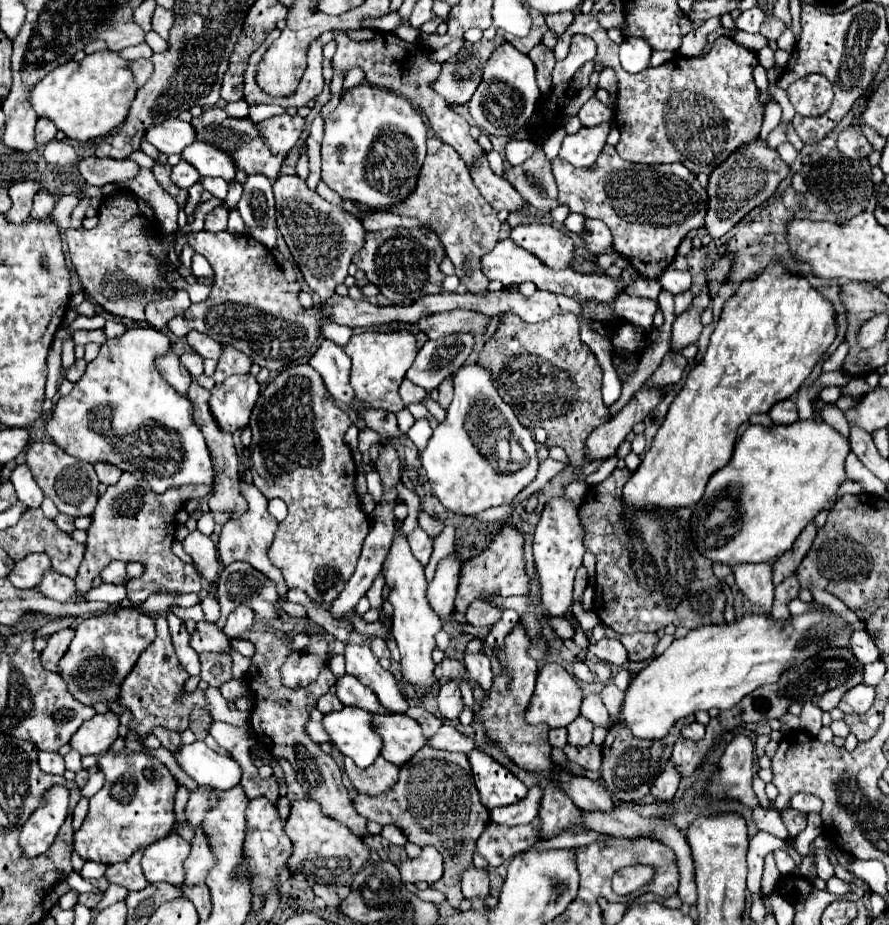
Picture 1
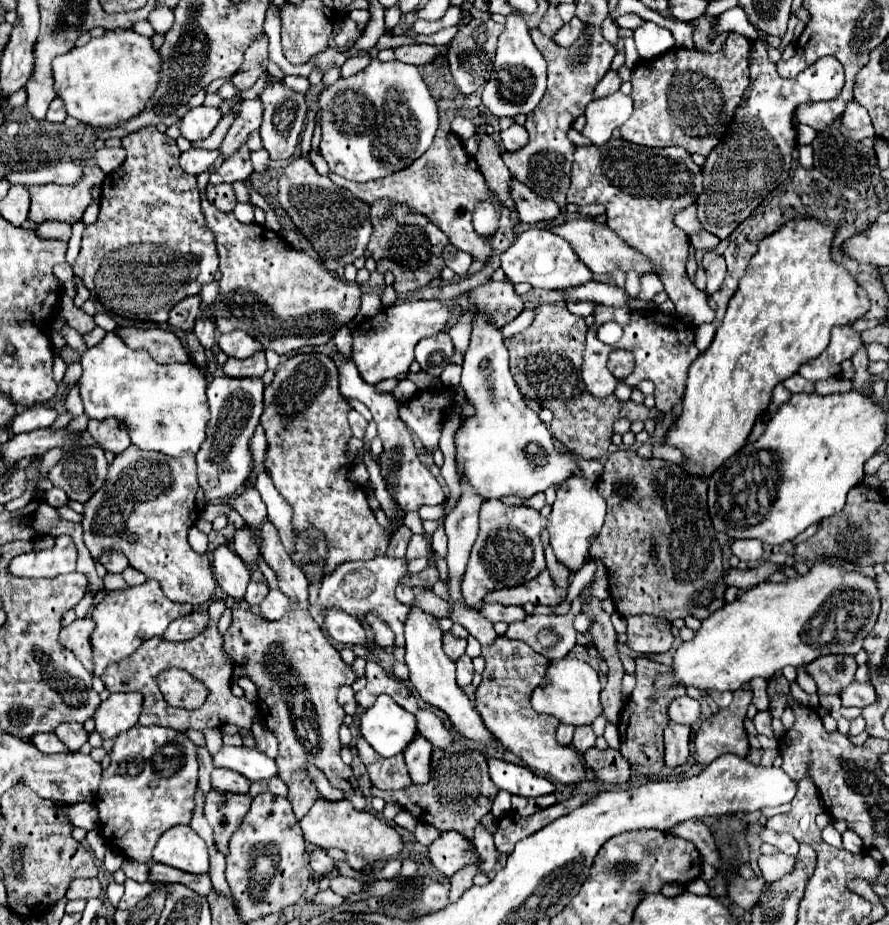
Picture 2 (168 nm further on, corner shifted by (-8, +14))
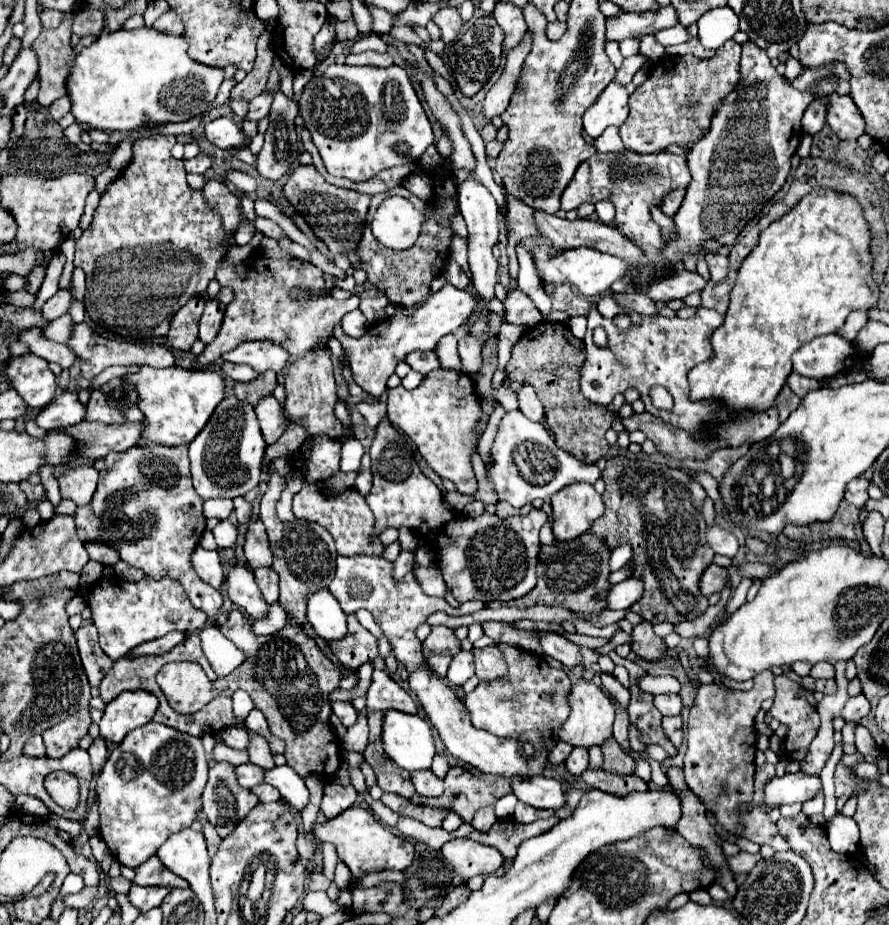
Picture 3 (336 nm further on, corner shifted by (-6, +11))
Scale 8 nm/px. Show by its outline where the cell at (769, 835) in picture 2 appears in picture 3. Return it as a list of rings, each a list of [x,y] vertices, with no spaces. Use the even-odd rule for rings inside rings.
[[[762,671],[754,679],[750,691],[724,691],[710,687],[696,695],[688,719],[688,751],[684,757],[684,777],[688,787],[704,797],[708,809],[716,815],[718,823],[734,835],[742,835],[758,845],[770,845],[776,851],[788,851],[788,841],[778,833],[776,825],[770,823],[762,805],[754,805],[746,815],[736,813],[740,803],[750,803],[754,795],[754,753],[756,753],[756,729],[754,717],[760,703],[774,697],[774,675]]]

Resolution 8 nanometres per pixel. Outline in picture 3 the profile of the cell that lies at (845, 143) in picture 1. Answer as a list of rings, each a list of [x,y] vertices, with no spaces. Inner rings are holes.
[[[838,93],[828,95],[828,125],[832,131],[846,141],[856,141],[864,133],[864,117],[850,97],[840,97]]]

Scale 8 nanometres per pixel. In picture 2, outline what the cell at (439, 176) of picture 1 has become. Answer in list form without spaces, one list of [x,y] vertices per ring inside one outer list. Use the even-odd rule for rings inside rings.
[[[438,130],[432,146],[424,152],[422,158],[414,160],[410,164],[410,168],[404,168],[390,176],[384,176],[384,178],[378,178],[378,180],[372,180],[366,184],[350,182],[346,178],[340,178],[334,172],[330,172],[328,178],[334,184],[350,190],[356,198],[360,198],[368,204],[372,204],[380,198],[388,198],[396,204],[408,204],[416,212],[428,216],[428,220],[434,222],[458,250],[468,252],[474,260],[486,262],[492,256],[492,240],[482,240],[474,232],[472,212],[474,212],[474,204],[478,200],[494,200],[494,196],[490,196],[490,190],[486,188],[486,180],[484,180],[482,172],[478,172],[476,160],[466,154],[460,138],[454,136],[452,132]]]

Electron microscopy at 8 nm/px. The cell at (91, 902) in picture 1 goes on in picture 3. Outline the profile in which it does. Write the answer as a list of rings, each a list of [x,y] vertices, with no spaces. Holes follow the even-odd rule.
[[[84,887],[76,895],[64,895],[64,905],[66,907],[76,907],[76,909],[86,909],[92,905],[92,901],[98,895],[98,887]]]

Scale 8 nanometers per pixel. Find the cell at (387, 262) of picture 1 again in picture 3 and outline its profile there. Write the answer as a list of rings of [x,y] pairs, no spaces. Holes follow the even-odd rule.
[[[396,187],[384,195],[374,195],[370,209],[368,209],[368,217],[366,217],[366,229],[360,241],[360,247],[356,251],[356,255],[362,259],[362,269],[368,273],[368,281],[372,285],[376,285],[380,291],[386,291],[386,295],[390,297],[392,303],[396,305],[404,305],[404,307],[414,307],[422,301],[426,301],[426,297],[430,295],[430,281],[434,277],[438,277],[442,273],[442,267],[448,259],[448,251],[450,251],[450,239],[452,239],[452,231],[448,227],[440,227],[438,223],[434,223],[432,219],[426,219],[420,231],[420,237],[416,239],[416,243],[408,249],[408,251],[392,251],[386,249],[384,245],[380,245],[380,241],[372,235],[370,231],[370,219],[374,215],[374,211],[378,209],[378,205],[390,197],[390,195],[402,195],[406,199],[412,199],[412,205],[422,211],[424,215],[428,215],[428,207],[424,201],[420,201],[418,197],[414,197],[408,189],[404,187]]]

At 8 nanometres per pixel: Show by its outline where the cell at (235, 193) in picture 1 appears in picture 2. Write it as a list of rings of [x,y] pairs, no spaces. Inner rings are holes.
[[[238,204],[238,208],[234,208],[234,216],[242,224],[252,224],[254,222],[254,208],[250,204]]]

